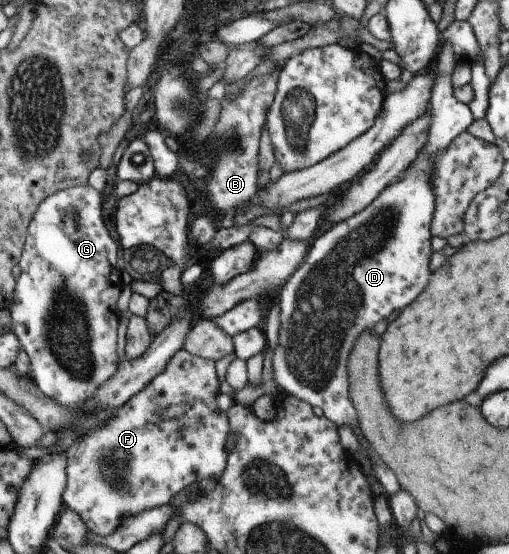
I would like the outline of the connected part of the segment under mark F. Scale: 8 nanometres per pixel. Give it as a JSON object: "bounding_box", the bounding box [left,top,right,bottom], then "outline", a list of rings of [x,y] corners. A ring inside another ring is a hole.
{"bounding_box":[66,348,232,536],"outline":[[[184,348],[176,352],[159,376],[119,407],[102,427],[85,433],[68,450],[66,508],[77,512],[89,531],[109,536],[127,516],[168,505],[191,484],[209,476],[221,476],[228,465],[226,440],[232,428],[228,411],[219,410],[217,404],[219,383],[214,360],[195,356]]]}

